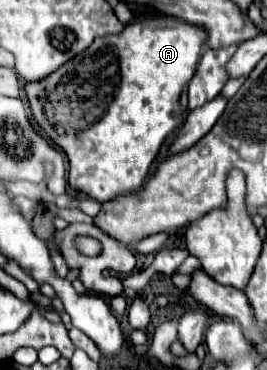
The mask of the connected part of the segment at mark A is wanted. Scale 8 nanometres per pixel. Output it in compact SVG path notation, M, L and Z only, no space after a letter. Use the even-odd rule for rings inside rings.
M176 17L136 21L126 25L118 35L104 35L94 39L86 51L62 65L48 79L26 85L34 119L68 155L68 183L76 193L106 203L120 195L136 193L142 189L148 177L148 169L160 153L162 143L174 129L184 123L184 111L178 101L182 91L196 75L206 39L208 33L202 27L184 23ZM146 25L154 29L164 27L164 31L142 31Z

